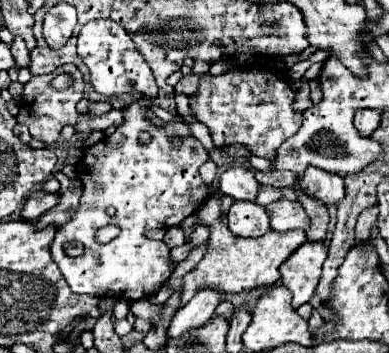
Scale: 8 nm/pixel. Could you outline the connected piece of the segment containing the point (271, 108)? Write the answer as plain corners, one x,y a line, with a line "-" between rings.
235,68
219,76
201,74
197,94
189,96
195,118
211,130
217,148
239,142
267,160
275,160
277,148
301,126
301,112
291,108
293,100
295,92
283,72
257,68

